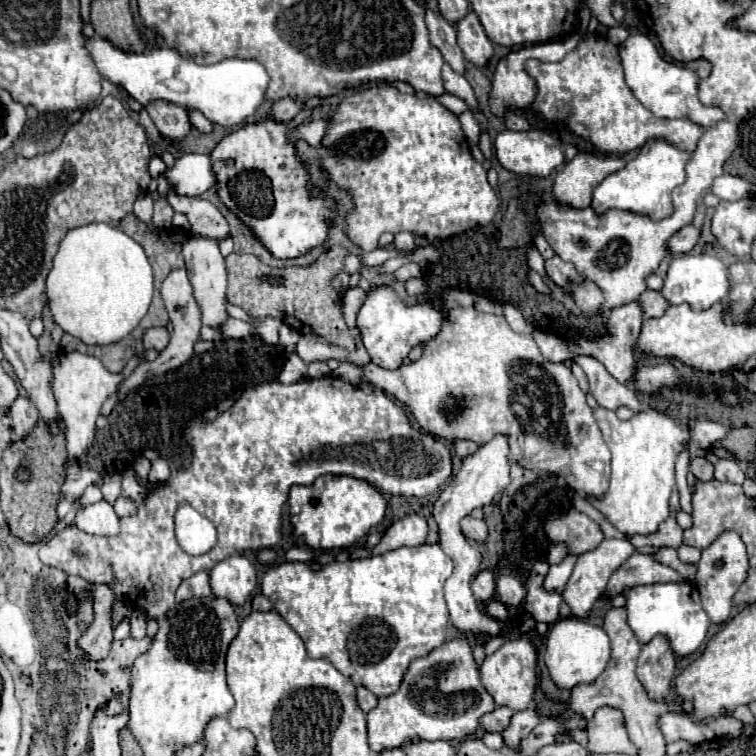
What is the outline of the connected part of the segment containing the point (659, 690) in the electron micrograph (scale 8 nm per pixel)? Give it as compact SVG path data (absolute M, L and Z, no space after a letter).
M656 636L646 646L642 646L636 676L640 684L646 688L650 700L666 700L674 682L674 664L676 658L664 636Z

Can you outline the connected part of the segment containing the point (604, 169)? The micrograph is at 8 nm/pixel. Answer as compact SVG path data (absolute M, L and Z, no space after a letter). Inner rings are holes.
M578 152L576 158L564 164L564 168L554 178L554 198L562 200L564 204L574 204L574 208L588 208L592 202L592 190L610 174L622 170L626 160L620 156L596 156L590 152Z

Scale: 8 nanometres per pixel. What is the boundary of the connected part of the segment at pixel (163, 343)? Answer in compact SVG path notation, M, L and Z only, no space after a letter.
M148 328L144 332L144 348L146 350L158 350L162 352L168 346L170 334L166 328Z

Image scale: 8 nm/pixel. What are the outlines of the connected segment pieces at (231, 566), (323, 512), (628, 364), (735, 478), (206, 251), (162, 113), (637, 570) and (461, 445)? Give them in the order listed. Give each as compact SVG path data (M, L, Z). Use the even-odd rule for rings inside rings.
M234 554L234 556L214 564L214 568L210 570L210 586L212 586L214 596L226 598L232 604L242 606L246 602L246 598L252 594L252 590L256 588L256 568L244 554Z
M320 476L310 486L290 488L290 520L294 536L310 548L348 548L356 540L364 538L386 512L386 498L368 482L352 476Z
M630 302L630 304L624 304L624 306L618 306L618 308L612 308L610 310L610 316L608 316L608 334L602 336L602 338L594 338L594 340L586 340L586 338L580 338L578 342L572 344L574 352L578 354L586 354L586 356L592 356L596 360L600 360L604 364L604 368L622 384L628 384L634 376L634 356L632 356L632 346L636 344L638 340L638 334L640 334L640 328L642 328L642 322L644 322L644 310L638 302Z
M720 458L714 466L714 478L720 480L720 482L742 484L746 476L744 476L744 472L740 470L740 466L734 458Z
M192 234L182 242L182 254L186 260L186 270L188 270L192 288L194 288L194 296L202 308L202 324L216 328L228 318L226 314L226 268L224 268L224 258L220 254L218 242L208 236Z
M154 102L154 104L148 104L146 110L150 112L150 118L154 120L154 124L162 132L162 136L176 138L176 140L188 136L192 124L190 124L188 112L182 106L166 104L166 102Z
M634 554L634 556L630 556L630 560L626 560L626 564L622 568L618 568L618 572L614 572L604 594L614 598L628 588L658 584L658 582L682 584L686 580L674 568L660 564L654 556Z
M464 440L454 442L454 454L456 454L460 460L464 460L464 458L472 456L476 450L478 450L478 446L476 446L476 444L470 444L468 440L466 440L466 442L464 442Z

